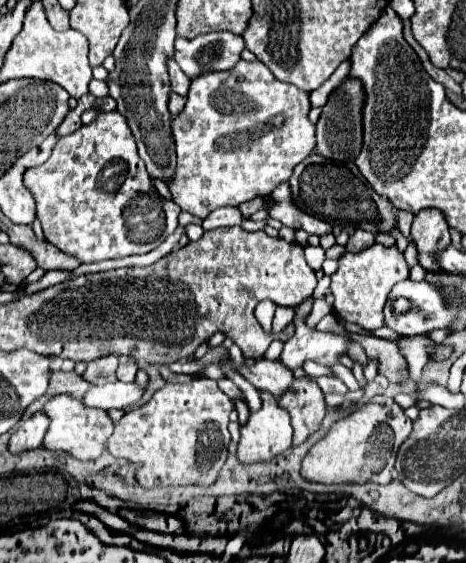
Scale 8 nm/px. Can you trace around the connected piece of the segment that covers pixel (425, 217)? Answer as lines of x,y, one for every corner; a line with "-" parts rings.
422,209
414,215
412,241
418,247
418,259
420,265
428,271
440,269
438,263
434,263
434,251
440,251
442,247
450,245
450,227
446,223
446,217
438,209

